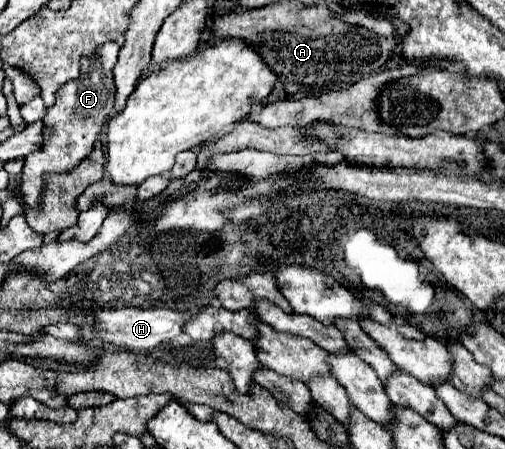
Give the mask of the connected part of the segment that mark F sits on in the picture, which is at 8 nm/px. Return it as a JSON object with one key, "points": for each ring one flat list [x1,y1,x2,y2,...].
{"points":[[107,41,93,53,93,57,81,57,81,77,65,83,57,91,55,105,49,107,45,115,45,143,39,151,25,157,23,167,23,183,21,193,25,195,25,203,37,207,39,195,43,189,43,175,47,173,67,173,77,163,81,163,95,147,99,133,107,119,111,117,113,99,115,99,115,85,113,85,113,65,117,63,119,45]]}

